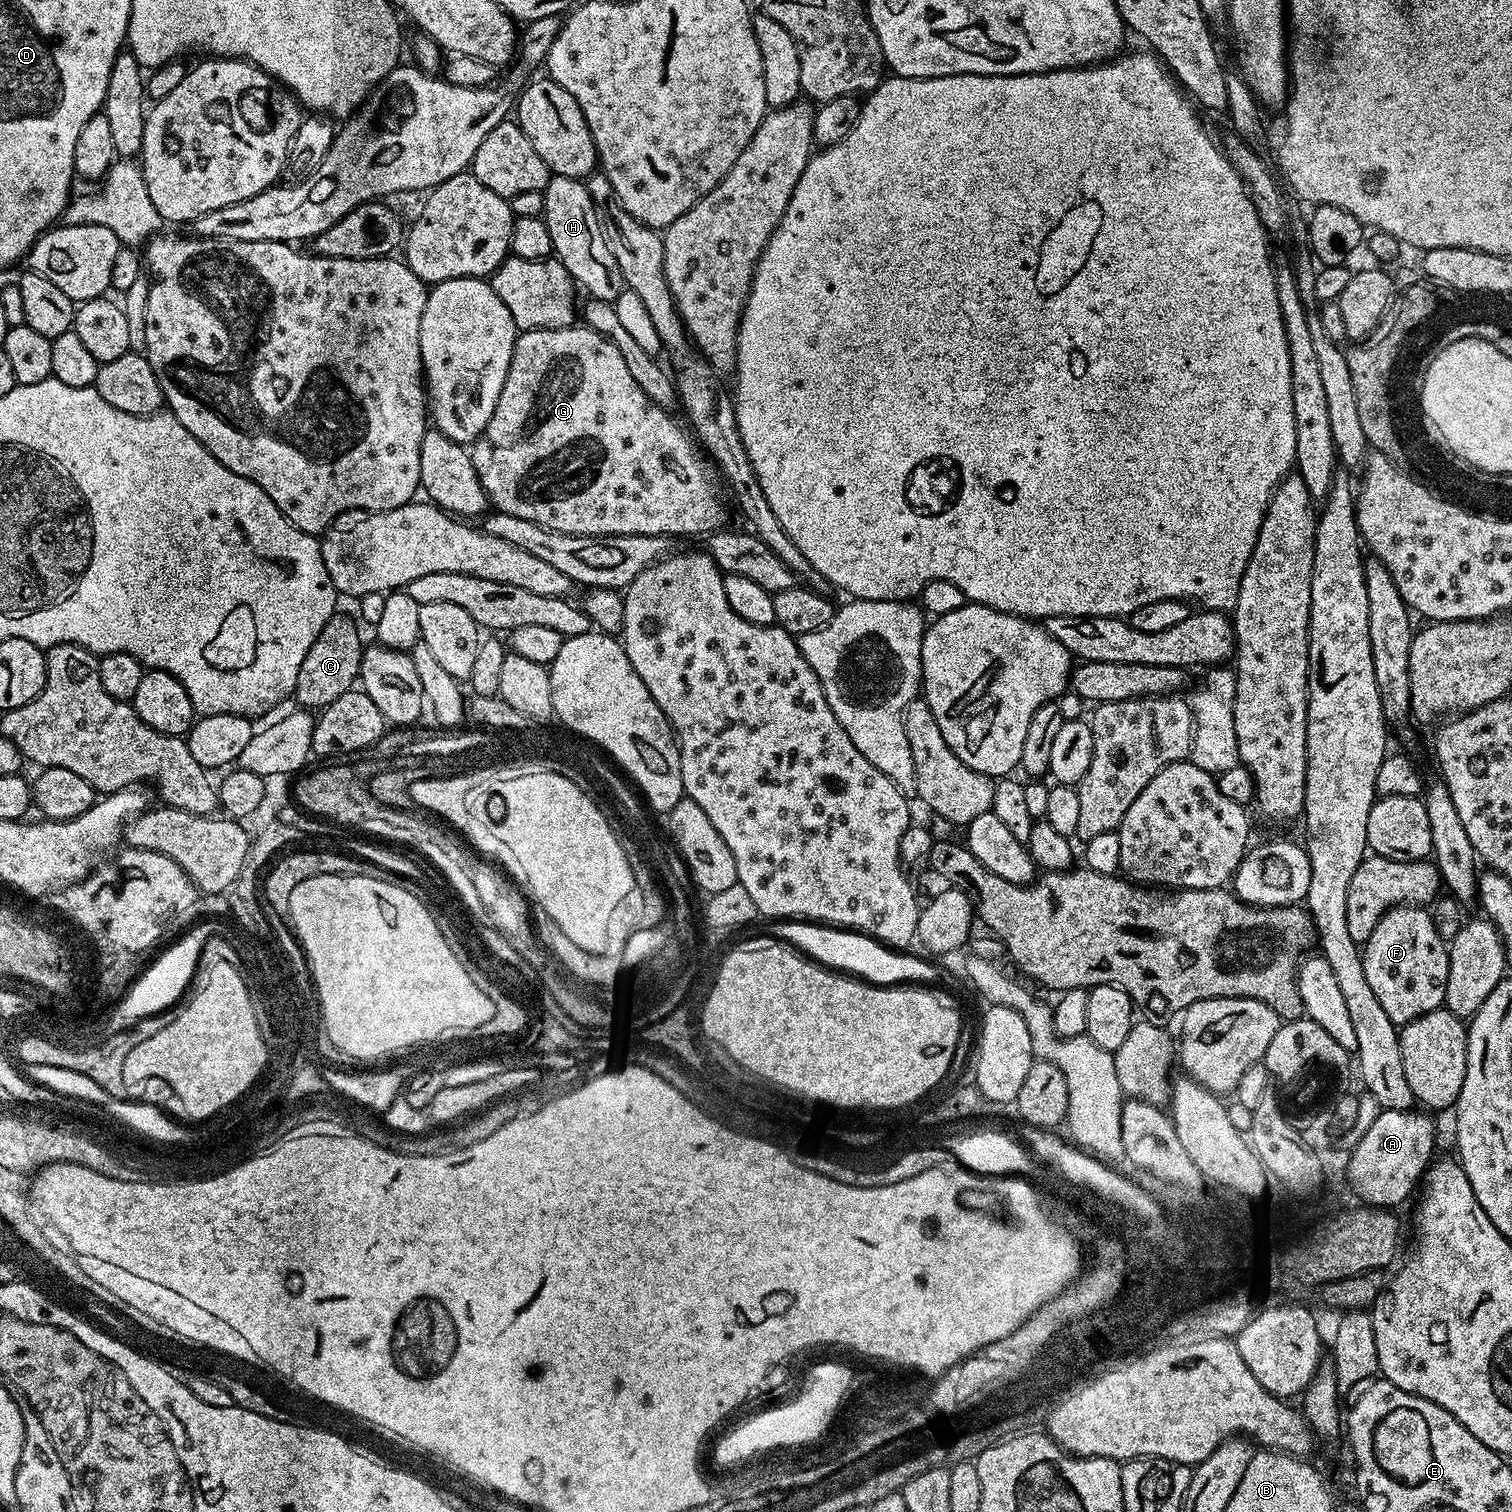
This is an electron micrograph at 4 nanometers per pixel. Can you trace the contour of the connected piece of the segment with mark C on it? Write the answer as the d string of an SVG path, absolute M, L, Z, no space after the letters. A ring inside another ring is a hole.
M343 614L330 617L326 626L322 626L322 634L314 638L314 646L310 646L306 658L302 658L294 693L294 700L300 703L297 705L301 709L319 710L330 706L330 702L342 698L342 694L353 691L359 681L360 663L366 644L365 641L360 641L361 625L353 620Z

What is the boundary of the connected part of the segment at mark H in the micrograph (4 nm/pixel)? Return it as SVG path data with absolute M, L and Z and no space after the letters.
M553 175L544 187L543 219L550 230L550 242L555 259L566 266L573 281L581 289L588 291L593 300L614 302L626 291L622 270L618 270L618 261L610 254L606 238L602 234L600 213L588 193L584 180L575 180L565 176Z

